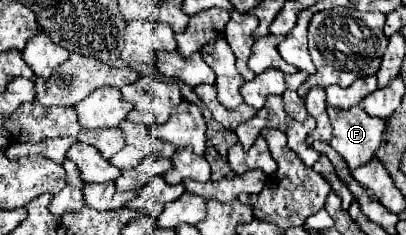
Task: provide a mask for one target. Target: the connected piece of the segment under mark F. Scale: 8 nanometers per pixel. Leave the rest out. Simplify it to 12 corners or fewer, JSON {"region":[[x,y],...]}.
{"region":[[328,106],[330,146],[350,170],[376,158],[386,128],[360,106]]}

